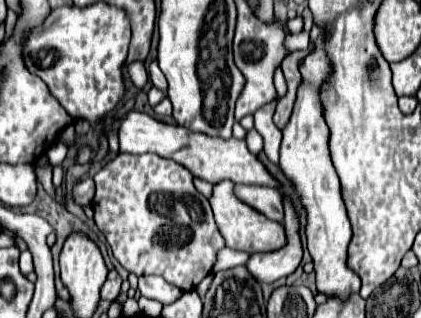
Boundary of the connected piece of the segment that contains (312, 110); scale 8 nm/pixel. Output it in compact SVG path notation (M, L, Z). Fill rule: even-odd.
M319 27L311 29L311 41L315 43L315 53L303 59L299 67L303 75L303 83L297 93L295 109L289 123L283 129L283 143L281 143L281 161L279 167L283 169L285 177L291 181L293 189L297 191L299 203L305 209L305 235L307 235L307 249L315 263L317 275L317 289L327 293L329 297L339 295L345 299L351 293L361 289L361 279L347 267L347 245L351 241L351 225L347 217L345 203L341 199L341 183L335 173L329 155L329 127L323 117L323 107L319 101L319 87L331 75L331 63L325 53L325 39Z

